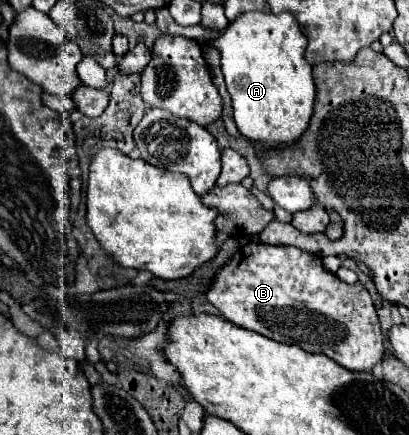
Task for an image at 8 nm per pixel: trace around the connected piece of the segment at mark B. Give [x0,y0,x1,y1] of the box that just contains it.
[206,242,386,372]

